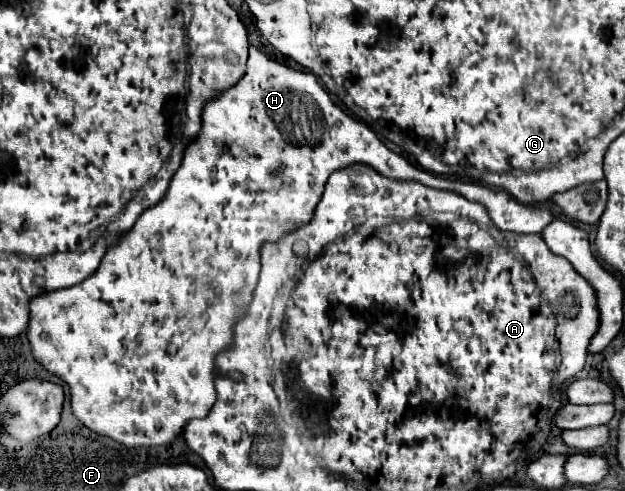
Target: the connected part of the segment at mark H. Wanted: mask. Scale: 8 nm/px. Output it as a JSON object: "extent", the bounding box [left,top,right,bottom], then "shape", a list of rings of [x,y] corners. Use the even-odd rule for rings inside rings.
{"extent":[26,46,552,448],"shape":[[[250,46],[250,58],[248,58],[248,68],[246,74],[228,90],[224,90],[222,94],[214,96],[214,100],[208,100],[206,106],[202,108],[202,128],[198,132],[198,136],[186,146],[184,150],[184,158],[180,168],[176,170],[176,174],[170,180],[168,192],[166,196],[144,210],[144,214],[140,214],[140,218],[134,224],[134,232],[128,230],[124,234],[120,234],[118,244],[110,246],[98,266],[98,270],[92,274],[92,278],[86,278],[84,282],[58,290],[58,292],[48,292],[48,294],[58,294],[58,296],[34,296],[30,300],[30,322],[28,322],[28,330],[26,330],[26,338],[28,344],[32,348],[32,356],[34,360],[46,368],[52,376],[58,376],[70,390],[70,406],[74,416],[92,432],[100,434],[100,436],[108,436],[128,448],[140,448],[140,446],[162,446],[168,444],[172,440],[176,440],[184,426],[194,420],[194,418],[204,418],[212,404],[216,402],[216,388],[214,388],[214,378],[216,378],[216,370],[214,370],[214,360],[218,356],[218,352],[222,352],[226,346],[232,346],[233,343],[233,327],[235,325],[234,306],[242,305],[247,301],[247,307],[252,299],[252,292],[258,282],[258,274],[260,274],[260,248],[266,242],[278,242],[282,240],[284,234],[298,230],[300,226],[306,226],[306,222],[312,220],[314,210],[322,198],[324,192],[324,184],[330,178],[332,172],[342,170],[346,166],[352,164],[366,164],[372,170],[378,170],[378,174],[390,178],[390,180],[404,180],[404,182],[420,182],[424,186],[430,188],[438,188],[438,190],[448,190],[448,192],[456,192],[462,194],[466,200],[478,202],[482,206],[486,206],[494,226],[498,230],[508,230],[508,232],[516,232],[516,234],[540,234],[550,222],[552,222],[552,212],[544,206],[528,206],[528,204],[520,204],[516,198],[512,198],[508,192],[502,190],[490,190],[488,186],[482,186],[478,182],[462,182],[462,180],[450,180],[450,178],[442,178],[436,174],[430,174],[422,168],[412,166],[406,158],[394,154],[392,150],[388,150],[380,138],[360,120],[354,120],[352,116],[348,116],[346,112],[342,112],[342,108],[338,108],[336,104],[332,104],[328,92],[316,82],[316,76],[312,72],[302,72],[302,70],[294,70],[288,68],[276,60],[270,60],[264,52],[260,52],[258,48]],[[212,300],[220,300],[220,306],[210,308]]]}

